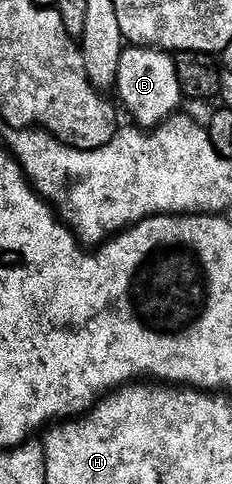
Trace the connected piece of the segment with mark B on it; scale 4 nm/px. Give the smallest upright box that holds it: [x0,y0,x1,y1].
[115,46,184,130]

